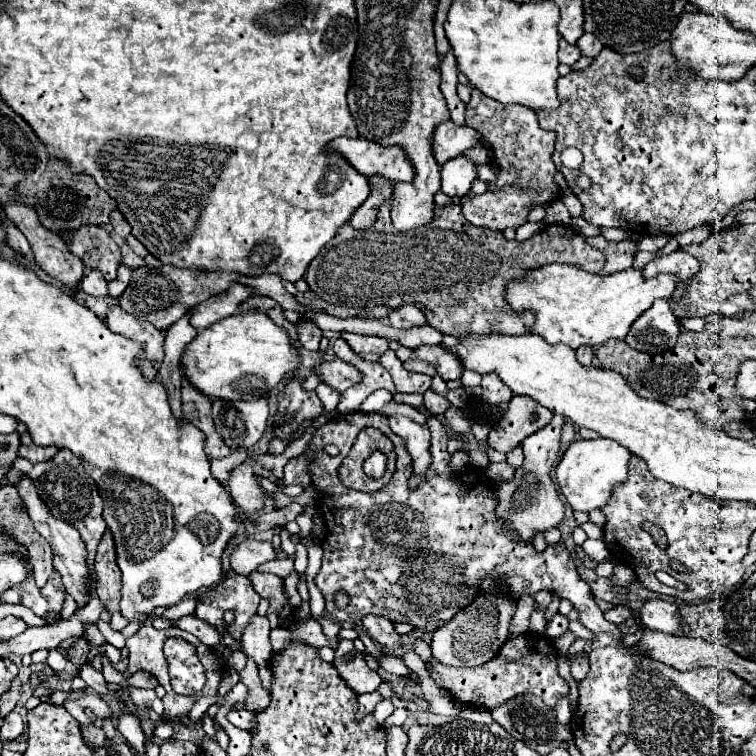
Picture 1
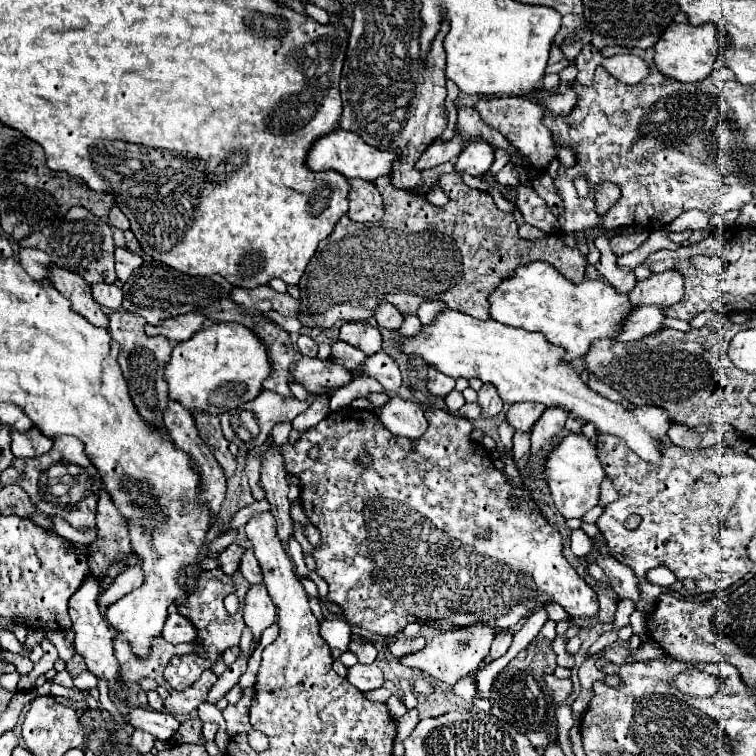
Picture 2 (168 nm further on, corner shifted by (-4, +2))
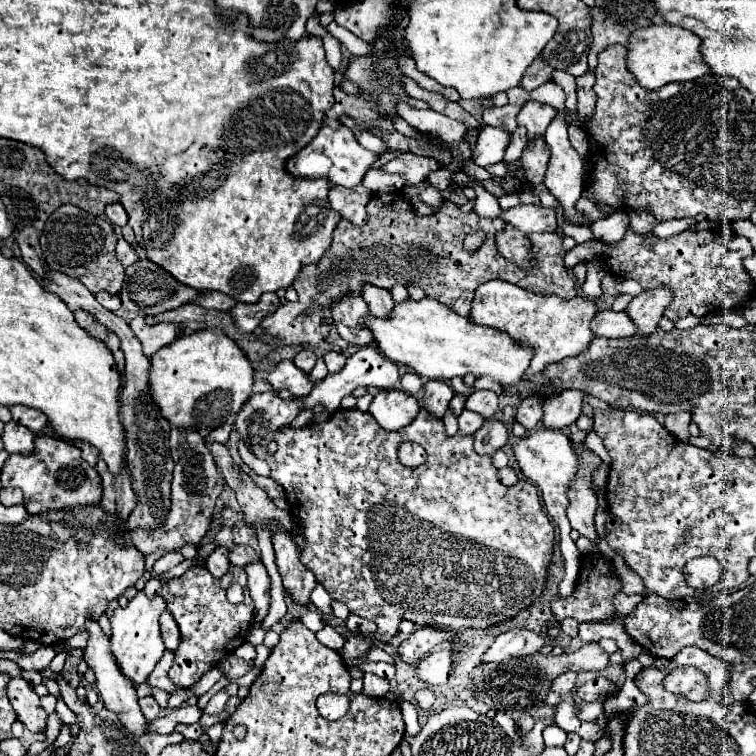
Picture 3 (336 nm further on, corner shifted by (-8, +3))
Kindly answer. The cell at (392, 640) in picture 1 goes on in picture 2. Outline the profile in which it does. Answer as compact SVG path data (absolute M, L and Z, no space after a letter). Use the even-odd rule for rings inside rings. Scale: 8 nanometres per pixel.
M402 637L402 639L396 639L396 641L390 641L388 643L388 649L394 657L402 657L402 655L410 655L414 651L420 651L422 647L426 645L426 641L422 637L414 637L414 639L408 639L408 637Z

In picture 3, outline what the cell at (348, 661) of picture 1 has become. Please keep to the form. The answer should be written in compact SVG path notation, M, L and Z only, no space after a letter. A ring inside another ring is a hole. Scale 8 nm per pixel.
M364 674L362 678L364 686L362 686L362 694L368 696L368 698L384 698L386 692L388 692L388 680L380 678L380 676L374 676L374 674Z

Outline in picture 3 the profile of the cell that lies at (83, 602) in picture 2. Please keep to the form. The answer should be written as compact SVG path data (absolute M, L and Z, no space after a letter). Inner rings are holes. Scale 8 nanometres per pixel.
M88 622L86 630L90 634L90 640L88 640L88 648L84 650L84 660L96 674L96 690L98 690L104 706L120 718L120 722L124 724L124 728L128 732L132 732L134 736L142 736L148 730L148 722L138 706L138 696L136 696L134 686L130 686L130 682L126 682L126 678L122 678L122 674L118 674L118 666L114 666L114 660L110 658L110 638L104 636L98 622Z

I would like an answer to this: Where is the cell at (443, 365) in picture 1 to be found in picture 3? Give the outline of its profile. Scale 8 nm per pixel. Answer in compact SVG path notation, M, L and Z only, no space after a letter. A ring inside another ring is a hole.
M428 380L424 384L422 406L428 410L430 416L442 418L444 412L448 410L448 402L450 402L452 396L454 394L452 394L450 386L446 386L446 382L442 382L442 380Z

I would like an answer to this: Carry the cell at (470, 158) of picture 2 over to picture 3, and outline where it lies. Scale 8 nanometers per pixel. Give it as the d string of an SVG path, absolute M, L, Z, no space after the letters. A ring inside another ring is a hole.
M484 126L480 130L472 160L478 166L490 166L504 160L504 152L510 144L510 132L500 126Z

